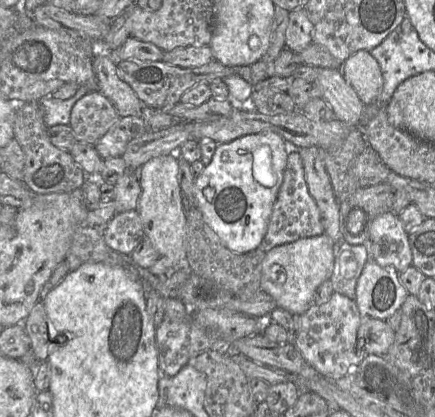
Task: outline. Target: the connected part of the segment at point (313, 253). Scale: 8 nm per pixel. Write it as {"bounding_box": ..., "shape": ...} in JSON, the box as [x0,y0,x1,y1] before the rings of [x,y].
{"bounding_box":[260,235,335,314],"shape":[[[328,235],[301,238],[294,242],[276,246],[266,252],[262,263],[260,290],[273,297],[277,307],[289,311],[291,314],[304,314],[312,305],[314,292],[325,280],[330,279],[334,269],[335,243]]]}

